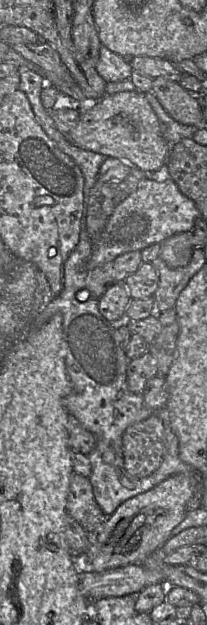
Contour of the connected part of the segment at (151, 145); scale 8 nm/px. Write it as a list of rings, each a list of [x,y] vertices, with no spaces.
[[[140,91],[119,92],[104,96],[97,103],[81,105],[77,125],[68,134],[75,146],[119,158],[131,166],[150,173],[164,173],[172,145],[162,136],[160,122],[145,93]]]

